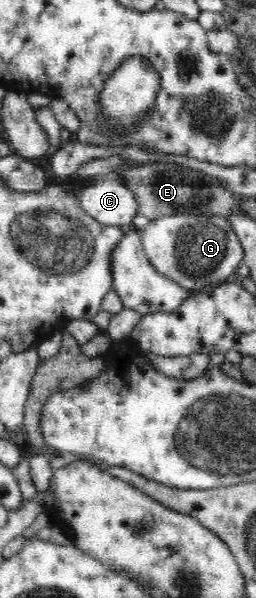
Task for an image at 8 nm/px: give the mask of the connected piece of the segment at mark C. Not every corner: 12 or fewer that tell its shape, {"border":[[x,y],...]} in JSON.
{"border":[[115,172],[76,195],[89,216],[124,232],[138,213]]}

